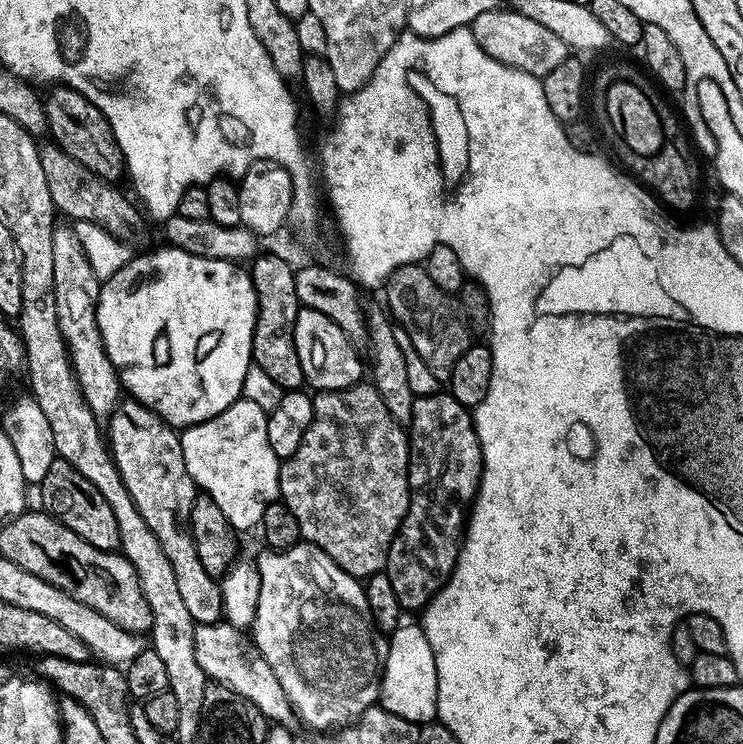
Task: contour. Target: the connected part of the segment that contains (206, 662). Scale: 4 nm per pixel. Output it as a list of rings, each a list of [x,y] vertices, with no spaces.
[[[220,621],[216,624],[199,624],[195,630],[195,658],[211,681],[226,685],[258,707],[270,722],[291,725],[294,720],[292,704],[282,690],[282,684],[274,675],[273,667],[251,646],[249,637],[232,624]]]

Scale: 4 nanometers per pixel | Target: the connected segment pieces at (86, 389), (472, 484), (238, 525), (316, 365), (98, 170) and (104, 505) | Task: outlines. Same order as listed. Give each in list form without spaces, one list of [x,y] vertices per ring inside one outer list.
[[[68,222],[57,223],[54,230],[54,302],[58,302],[58,326],[62,326],[62,338],[68,347],[72,369],[78,378],[78,386],[86,398],[86,404],[90,406],[96,419],[104,422],[121,402],[122,385],[116,367],[110,362],[110,354],[106,354],[106,346],[98,330],[98,298],[101,283],[94,274],[94,266],[90,266],[90,258],[86,258],[86,250],[82,250],[82,242],[78,242],[75,227]]]
[[[447,390],[417,396],[412,407],[412,420],[406,425],[406,431],[408,433],[408,509],[402,518],[402,526],[396,531],[394,542],[390,542],[384,571],[394,585],[394,594],[398,594],[401,609],[405,613],[419,613],[440,593],[440,587],[451,576],[456,560],[460,556],[466,517],[469,515],[472,501],[476,498],[476,492],[480,489],[484,459],[473,413],[459,404]]]
[[[243,398],[235,400],[222,414],[210,418],[206,422],[198,422],[194,426],[180,432],[182,458],[186,458],[186,470],[190,470],[190,478],[201,493],[207,494],[218,502],[222,514],[237,530],[254,529],[261,523],[266,508],[278,500],[280,495],[281,457],[270,450],[270,434],[268,433],[268,413],[258,402],[250,402]]]
[[[301,307],[298,318],[294,322],[294,350],[298,350],[298,362],[302,366],[304,384],[309,389],[321,392],[337,392],[343,388],[351,388],[361,383],[366,372],[366,364],[360,361],[356,353],[357,345],[345,334],[342,326],[326,314],[313,308]]]
[[[67,86],[49,88],[52,89],[49,90],[48,96],[46,92],[43,101],[48,123],[47,133],[51,141],[57,148],[70,154],[74,162],[82,162],[86,170],[98,174],[98,178],[109,182],[120,182],[120,179],[123,181],[126,176],[124,155],[120,152],[110,122],[104,117],[102,110],[98,110],[98,106],[94,106],[94,102],[87,100],[78,90]]]
[[[59,458],[50,462],[50,470],[46,478],[42,478],[38,492],[41,502],[44,503],[41,504],[43,511],[74,530],[78,538],[90,542],[90,546],[103,552],[115,552],[119,549],[118,522],[114,522],[114,510],[110,510],[110,502],[106,502],[106,498],[102,498],[102,493],[98,491],[98,486],[94,486],[90,478],[78,474],[78,470],[70,466],[70,462]]]

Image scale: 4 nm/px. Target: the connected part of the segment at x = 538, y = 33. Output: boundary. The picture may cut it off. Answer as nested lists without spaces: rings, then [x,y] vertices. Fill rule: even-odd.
[[[497,10],[478,14],[470,25],[474,38],[490,58],[502,62],[511,68],[522,70],[531,76],[543,77],[550,74],[562,61],[569,59],[570,49],[558,34],[546,30],[542,22],[534,22],[534,18],[526,18],[526,14],[518,14],[511,10]]]

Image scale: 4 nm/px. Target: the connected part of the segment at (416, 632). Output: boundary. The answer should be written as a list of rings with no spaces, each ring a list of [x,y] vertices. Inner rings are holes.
[[[401,623],[387,637],[388,654],[384,658],[384,672],[380,675],[379,707],[386,709],[398,718],[406,718],[406,722],[415,724],[430,724],[437,719],[438,706],[438,674],[434,666],[434,650],[430,650],[430,642],[426,638],[423,627],[419,623]]]

